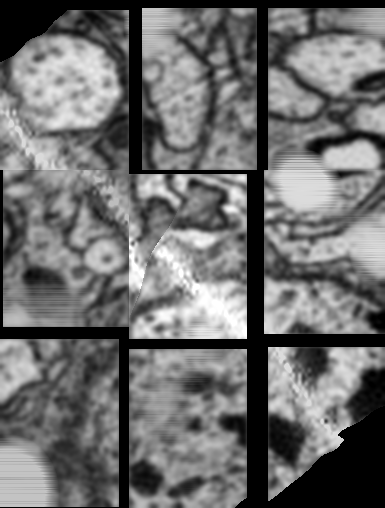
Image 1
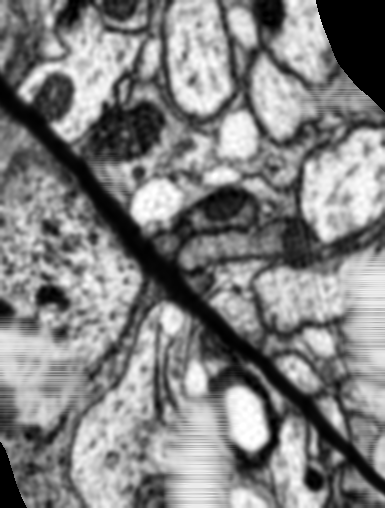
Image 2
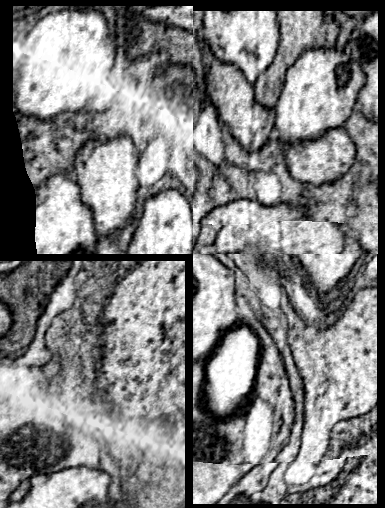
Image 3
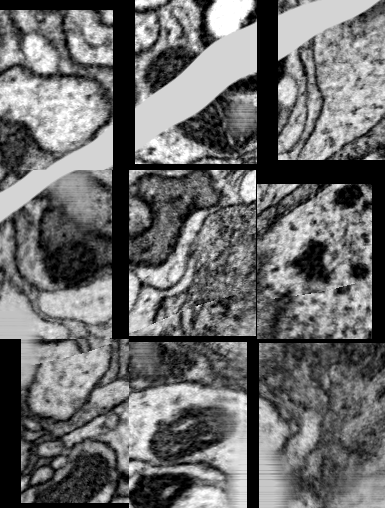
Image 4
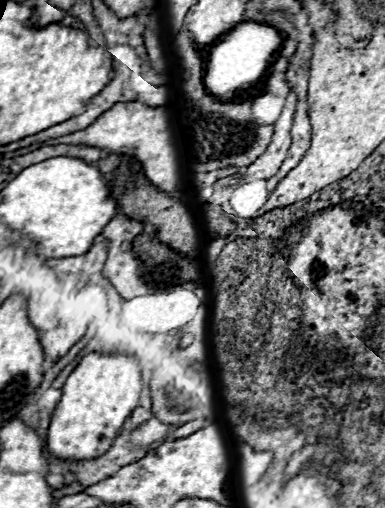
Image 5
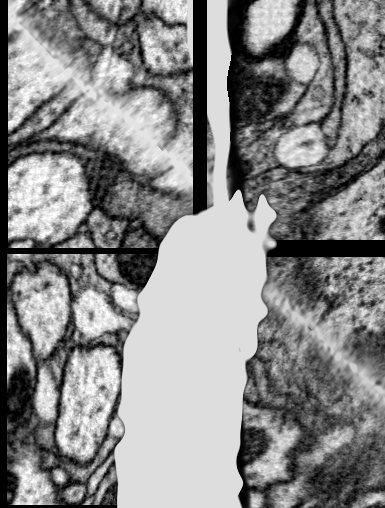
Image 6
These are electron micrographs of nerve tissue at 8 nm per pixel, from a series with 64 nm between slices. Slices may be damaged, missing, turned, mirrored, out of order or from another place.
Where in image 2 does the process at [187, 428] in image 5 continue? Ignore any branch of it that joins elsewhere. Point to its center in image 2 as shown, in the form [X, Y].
[124, 86]

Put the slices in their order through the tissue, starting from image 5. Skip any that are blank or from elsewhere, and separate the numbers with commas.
5, 4, 6, 2, 3, 1

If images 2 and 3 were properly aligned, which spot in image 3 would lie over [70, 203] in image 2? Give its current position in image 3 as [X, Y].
[136, 383]

